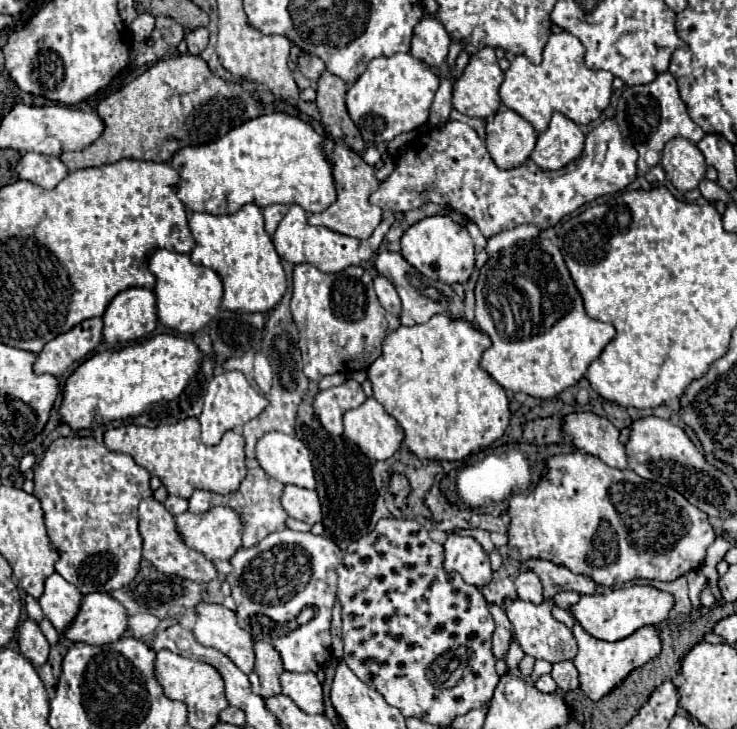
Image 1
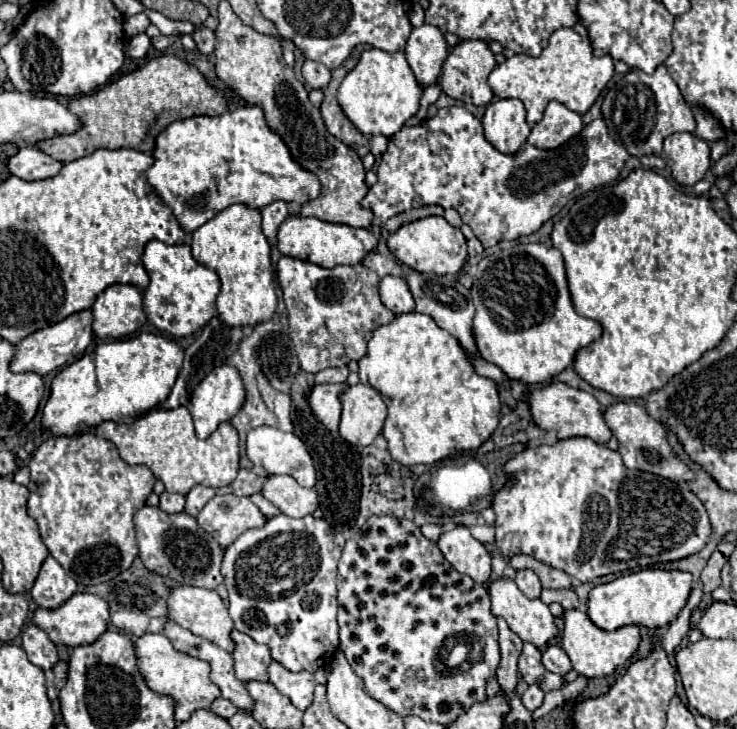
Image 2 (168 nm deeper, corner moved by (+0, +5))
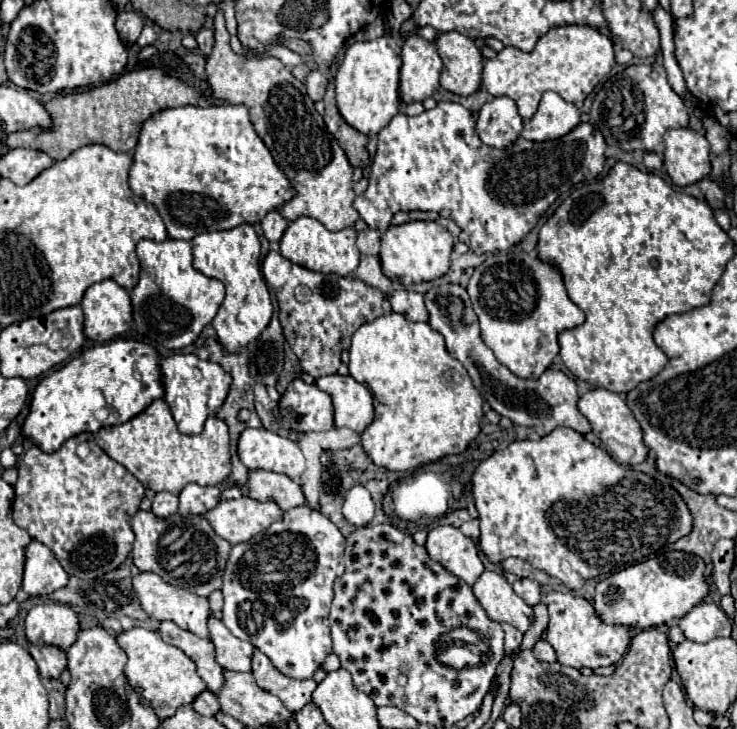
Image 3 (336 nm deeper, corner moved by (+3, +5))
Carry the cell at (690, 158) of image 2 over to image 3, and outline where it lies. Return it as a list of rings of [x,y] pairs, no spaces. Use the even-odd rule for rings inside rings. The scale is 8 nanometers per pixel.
[[[670,129],[664,137],[664,167],[674,185],[692,185],[710,175],[710,145],[692,129]]]

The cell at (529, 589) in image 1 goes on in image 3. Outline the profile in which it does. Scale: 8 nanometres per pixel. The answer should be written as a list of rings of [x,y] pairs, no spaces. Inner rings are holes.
[[[516,579],[516,581],[512,583],[512,589],[514,589],[530,607],[538,605],[538,601],[542,599],[540,585],[538,585],[536,581],[532,581],[532,579]]]

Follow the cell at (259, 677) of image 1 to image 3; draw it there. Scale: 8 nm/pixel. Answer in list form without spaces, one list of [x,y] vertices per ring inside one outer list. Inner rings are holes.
[[[214,615],[208,617],[208,631],[212,637],[212,643],[216,647],[216,663],[230,671],[250,671],[254,645],[250,641],[242,641],[234,637],[228,627],[216,619]]]

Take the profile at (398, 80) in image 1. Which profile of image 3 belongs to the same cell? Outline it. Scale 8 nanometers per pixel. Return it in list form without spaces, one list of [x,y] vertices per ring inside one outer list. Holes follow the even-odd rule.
[[[386,33],[374,41],[356,41],[344,53],[336,73],[336,103],[346,123],[364,135],[378,133],[402,107],[398,95],[402,65],[400,51],[402,39]]]

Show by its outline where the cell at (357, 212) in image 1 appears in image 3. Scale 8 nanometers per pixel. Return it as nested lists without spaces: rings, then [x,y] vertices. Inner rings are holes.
[[[222,11],[214,15],[214,35],[216,43],[206,61],[212,95],[232,105],[248,107],[258,137],[296,189],[296,195],[284,203],[278,213],[286,221],[294,221],[302,215],[314,217],[330,231],[354,227],[360,215],[352,207],[356,197],[352,191],[352,165],[346,157],[338,157],[334,139],[328,139],[324,119],[314,109],[314,101],[308,97],[304,83],[300,83],[276,57],[240,57],[234,53]]]

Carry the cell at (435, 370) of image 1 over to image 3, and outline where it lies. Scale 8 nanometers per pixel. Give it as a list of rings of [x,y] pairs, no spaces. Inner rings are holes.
[[[400,313],[382,315],[370,323],[364,323],[352,335],[350,345],[350,375],[366,385],[374,395],[374,421],[360,433],[360,445],[374,465],[390,471],[406,471],[432,463],[440,457],[462,453],[470,441],[480,433],[482,397],[474,389],[470,375],[462,363],[448,355],[444,337],[428,323],[412,323]]]

